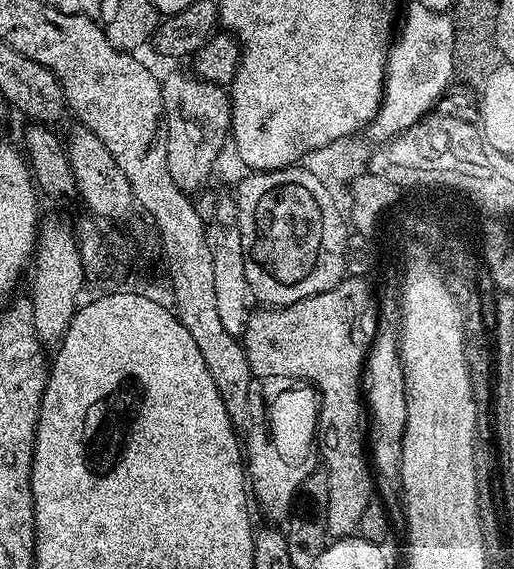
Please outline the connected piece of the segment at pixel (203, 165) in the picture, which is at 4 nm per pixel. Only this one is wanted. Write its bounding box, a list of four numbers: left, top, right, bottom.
[161,71,231,193]

